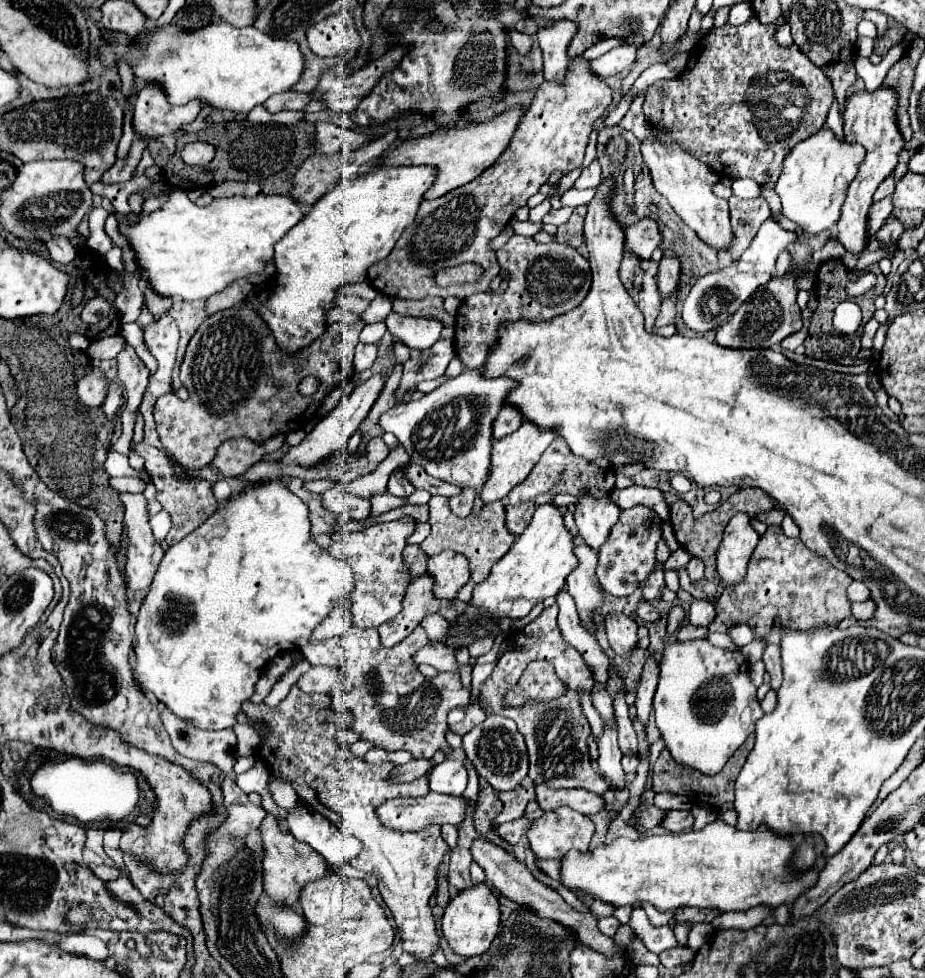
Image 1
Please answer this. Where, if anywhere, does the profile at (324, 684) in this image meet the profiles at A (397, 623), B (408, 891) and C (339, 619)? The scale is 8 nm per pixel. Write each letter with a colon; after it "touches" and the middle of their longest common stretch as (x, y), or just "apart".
A: apart
B: touches (300, 689)
C: apart

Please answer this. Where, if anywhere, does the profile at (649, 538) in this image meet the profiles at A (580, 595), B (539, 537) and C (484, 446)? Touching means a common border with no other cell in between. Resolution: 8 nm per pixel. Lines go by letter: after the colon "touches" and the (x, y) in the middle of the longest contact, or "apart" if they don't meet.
A: touches (596, 573)
B: apart
C: apart

